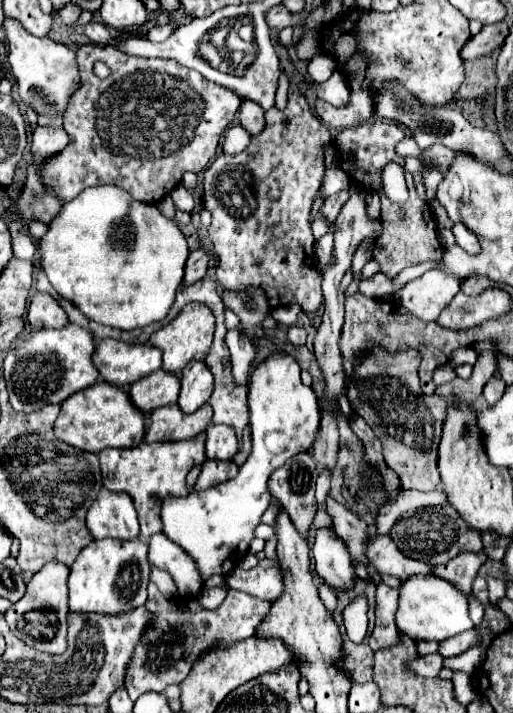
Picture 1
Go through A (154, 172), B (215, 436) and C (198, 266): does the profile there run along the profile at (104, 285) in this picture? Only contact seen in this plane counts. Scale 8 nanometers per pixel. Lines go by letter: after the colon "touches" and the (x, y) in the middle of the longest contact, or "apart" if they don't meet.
A: touches (113, 185)
B: apart
C: touches (184, 267)

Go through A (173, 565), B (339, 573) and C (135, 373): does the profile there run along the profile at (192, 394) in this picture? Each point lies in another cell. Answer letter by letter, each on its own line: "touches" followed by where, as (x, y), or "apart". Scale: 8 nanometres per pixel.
A: apart
B: apart
C: apart

